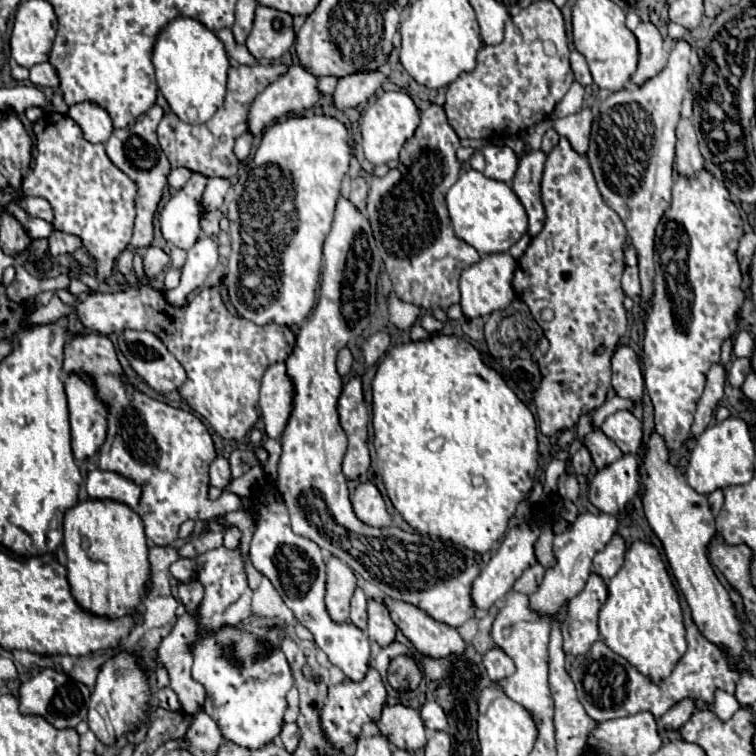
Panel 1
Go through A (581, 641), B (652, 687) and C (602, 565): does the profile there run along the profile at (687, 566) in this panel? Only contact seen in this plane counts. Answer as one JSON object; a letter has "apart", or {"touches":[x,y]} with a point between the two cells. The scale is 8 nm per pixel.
{"A":"apart","B":{"touches":[707,637]},"C":"apart"}

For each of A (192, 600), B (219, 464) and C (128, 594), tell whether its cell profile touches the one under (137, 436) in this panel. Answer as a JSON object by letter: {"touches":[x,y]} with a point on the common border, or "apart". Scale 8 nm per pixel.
{"A":"apart","B":{"touches":[208,468]},"C":{"touches":[143,525]}}

